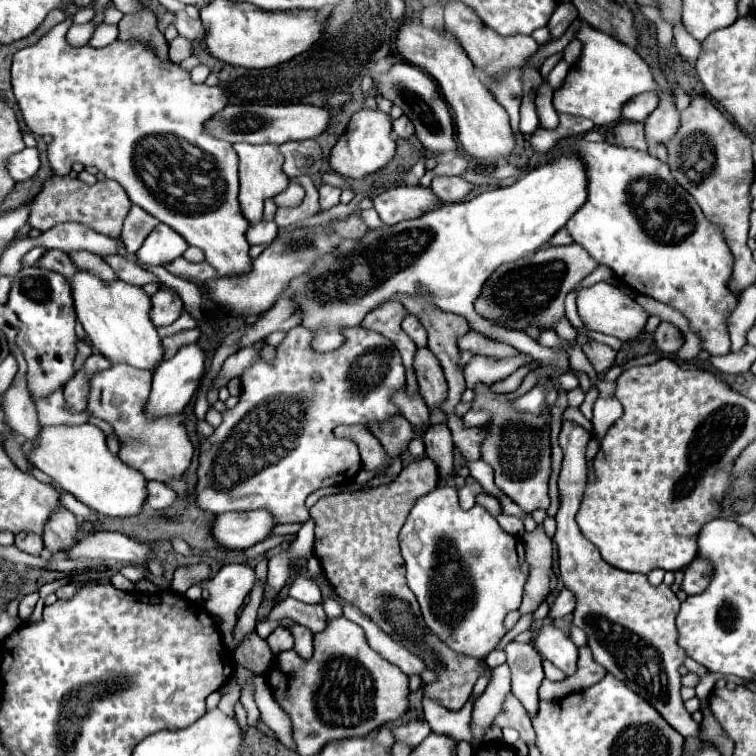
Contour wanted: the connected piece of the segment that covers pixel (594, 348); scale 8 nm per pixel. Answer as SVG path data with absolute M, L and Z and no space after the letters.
M595 339L587 341L587 343L583 345L583 351L585 351L587 359L591 361L591 365L593 365L593 369L595 369L597 373L605 373L605 371L613 365L615 355L617 355L609 345L603 345L603 343L595 341Z

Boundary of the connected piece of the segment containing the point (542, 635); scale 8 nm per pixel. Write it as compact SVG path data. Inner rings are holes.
M553 623L543 625L533 637L533 647L543 659L551 661L567 675L573 675L577 663L577 647L565 631L561 631Z

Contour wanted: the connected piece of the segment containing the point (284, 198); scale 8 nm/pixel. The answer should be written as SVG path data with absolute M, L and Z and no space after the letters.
M289 181L289 187L275 197L275 203L279 207L295 207L301 203L303 195L305 195L305 189L297 181Z

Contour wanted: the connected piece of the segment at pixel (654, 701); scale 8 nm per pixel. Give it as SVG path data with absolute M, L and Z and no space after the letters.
M563 423L559 433L559 445L563 449L563 465L557 479L559 489L559 511L555 515L557 533L555 543L559 551L559 573L567 589L571 589L577 597L577 607L573 611L573 623L587 633L589 649L597 663L601 663L611 675L623 681L629 689L649 701L665 721L675 727L685 739L687 737L701 737L699 723L683 707L679 689L681 689L681 675L679 665L687 657L685 651L677 645L677 629L675 629L675 615L679 611L679 599L675 593L665 585L649 585L645 575L627 573L617 567L605 563L589 543L577 523L575 513L579 511L581 497L585 493L587 483L587 467L585 467L585 451L591 433L585 431L577 423Z

